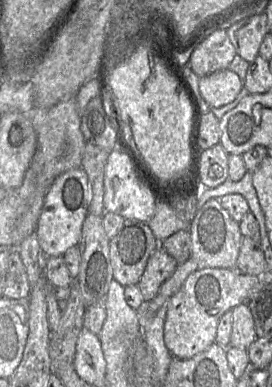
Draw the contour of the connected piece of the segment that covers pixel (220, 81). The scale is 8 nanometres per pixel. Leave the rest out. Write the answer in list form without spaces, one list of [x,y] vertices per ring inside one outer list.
[[[222,69],[199,78],[198,86],[207,105],[219,108],[237,97],[242,89],[242,82],[235,72]]]

